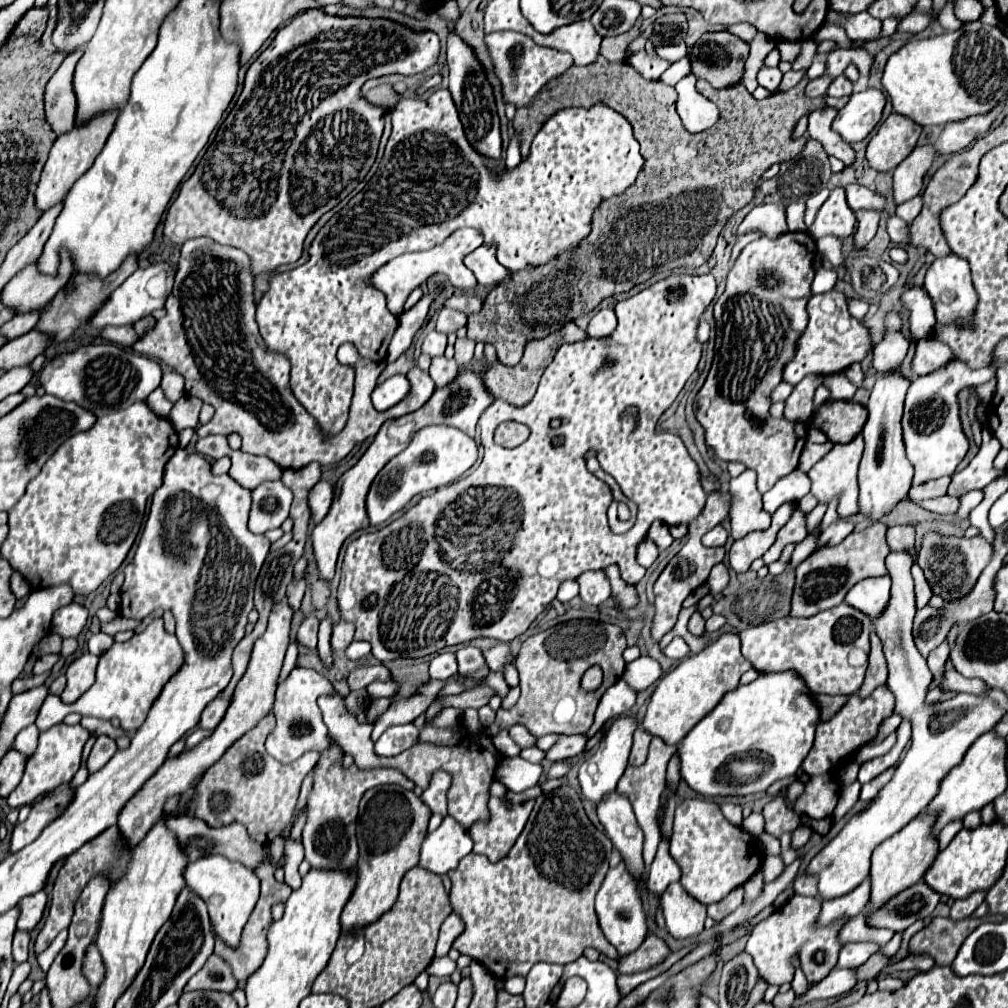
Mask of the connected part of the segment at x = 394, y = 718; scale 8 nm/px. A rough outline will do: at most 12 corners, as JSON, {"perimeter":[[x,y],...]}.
{"perimeter":[[430,681],[412,699],[394,701],[374,725],[376,742],[390,725],[410,723],[448,681]]}

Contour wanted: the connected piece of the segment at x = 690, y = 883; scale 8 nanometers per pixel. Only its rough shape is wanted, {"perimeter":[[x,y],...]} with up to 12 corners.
{"perimeter":[[718,803],[676,807],[670,855],[700,903],[762,865],[762,845]]}

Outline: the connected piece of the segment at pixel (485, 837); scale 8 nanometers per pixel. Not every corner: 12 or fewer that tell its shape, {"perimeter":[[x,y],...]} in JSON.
{"perimeter":[[540,785],[508,793],[522,805],[492,797],[490,821],[470,829],[474,849],[494,863],[520,837]]}

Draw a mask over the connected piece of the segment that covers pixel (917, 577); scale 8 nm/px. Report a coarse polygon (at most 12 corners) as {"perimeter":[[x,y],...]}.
{"perimeter":[[912,569],[916,583],[916,607],[922,609],[932,597],[924,571]]}

